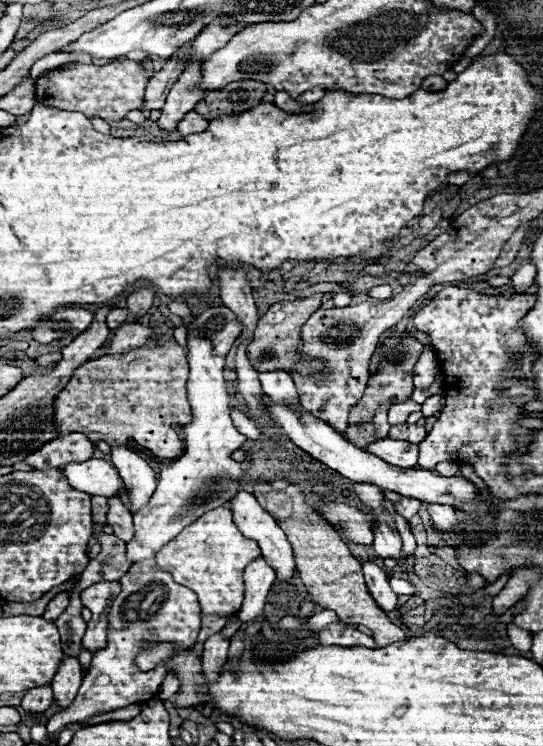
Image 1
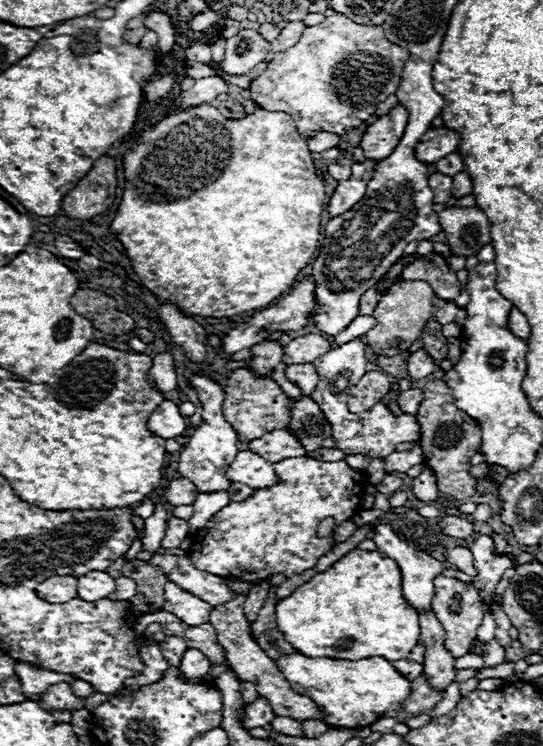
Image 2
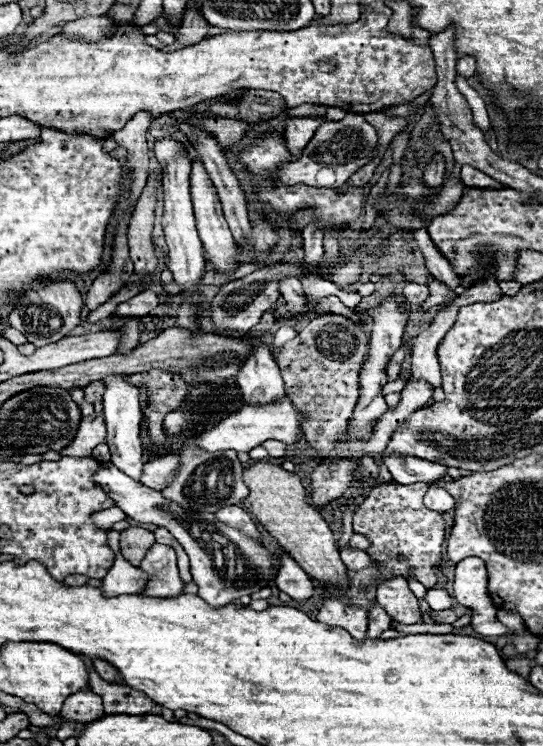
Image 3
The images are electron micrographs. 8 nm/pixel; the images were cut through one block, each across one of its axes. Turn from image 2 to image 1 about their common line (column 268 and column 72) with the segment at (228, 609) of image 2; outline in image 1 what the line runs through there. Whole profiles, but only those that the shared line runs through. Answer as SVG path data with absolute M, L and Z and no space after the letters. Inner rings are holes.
M64 656L54 680L52 680L52 692L54 692L54 702L60 708L68 708L72 706L78 688L82 682L82 670L80 670L80 662L76 658Z

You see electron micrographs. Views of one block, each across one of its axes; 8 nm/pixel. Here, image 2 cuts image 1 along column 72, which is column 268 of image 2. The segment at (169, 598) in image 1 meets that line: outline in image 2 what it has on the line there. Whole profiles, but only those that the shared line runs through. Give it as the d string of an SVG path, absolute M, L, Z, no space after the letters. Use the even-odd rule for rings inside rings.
M258 696L254 702L246 704L244 706L244 718L242 718L242 726L246 730L250 728L260 728L260 726L266 726L274 720L274 710L270 706L270 702L264 698L264 696Z

